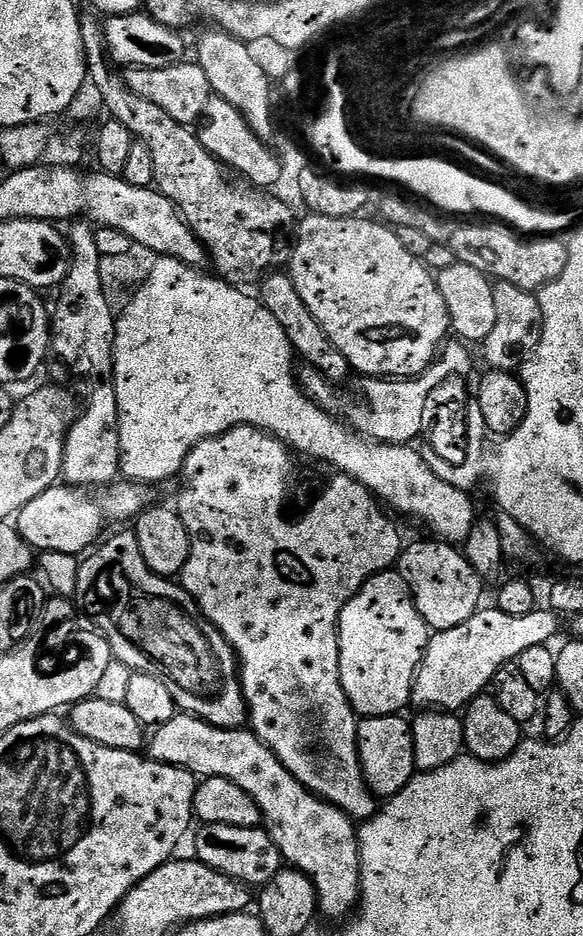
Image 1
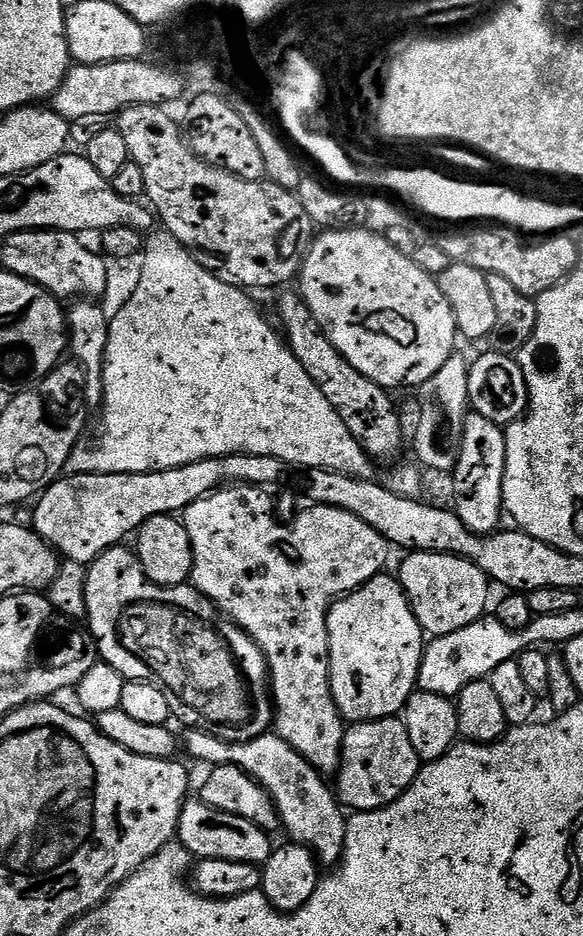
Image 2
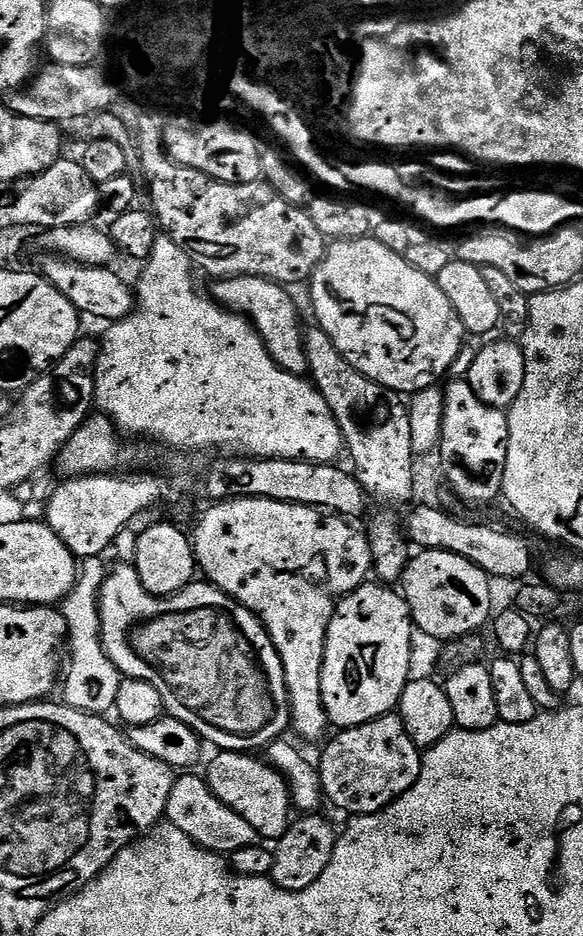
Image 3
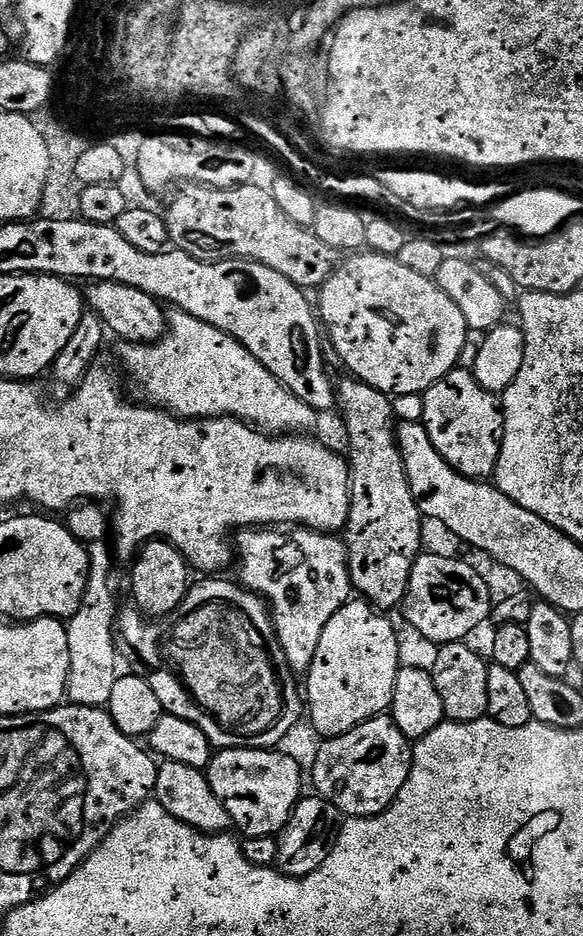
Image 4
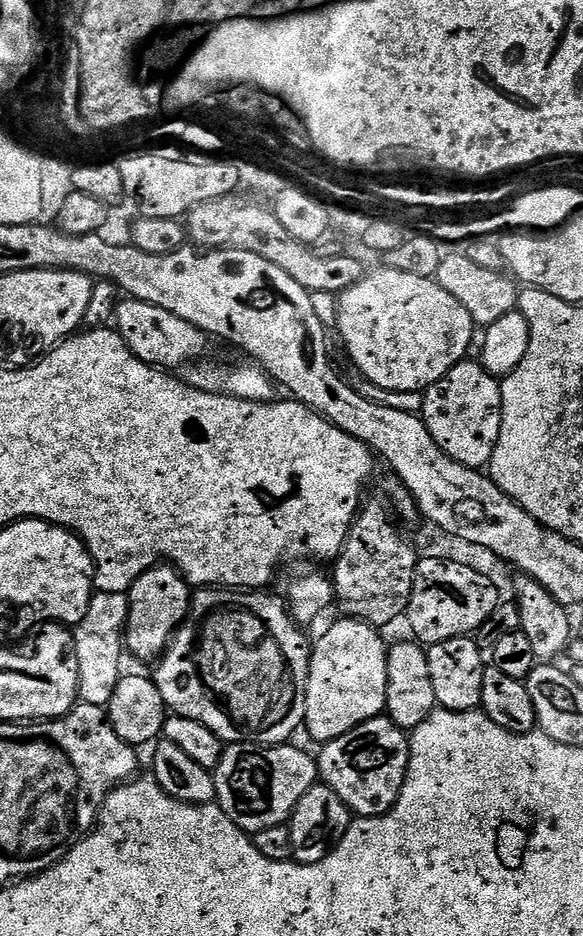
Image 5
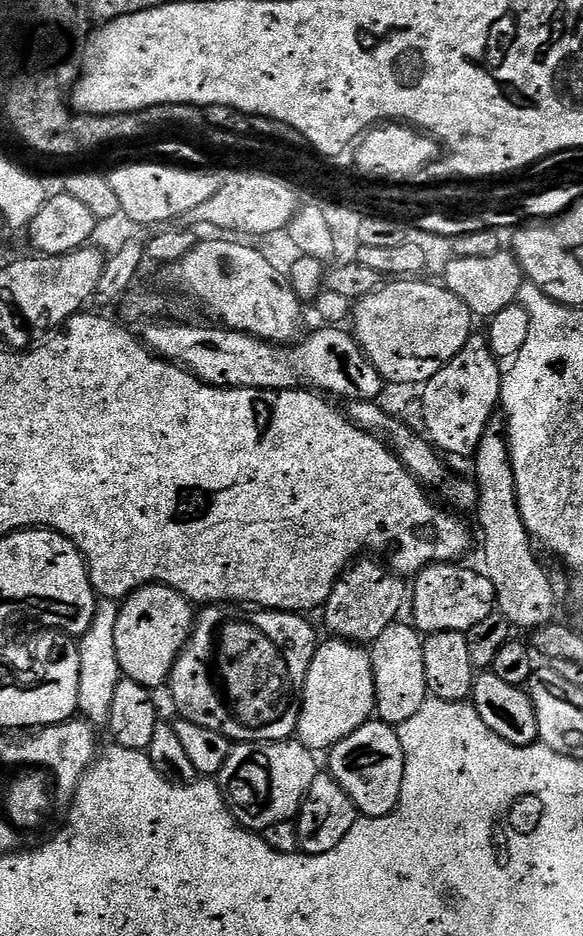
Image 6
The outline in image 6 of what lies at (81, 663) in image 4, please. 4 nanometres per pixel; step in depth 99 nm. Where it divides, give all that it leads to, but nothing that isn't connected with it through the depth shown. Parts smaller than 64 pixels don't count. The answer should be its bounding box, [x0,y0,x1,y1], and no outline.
[78,599,122,726]

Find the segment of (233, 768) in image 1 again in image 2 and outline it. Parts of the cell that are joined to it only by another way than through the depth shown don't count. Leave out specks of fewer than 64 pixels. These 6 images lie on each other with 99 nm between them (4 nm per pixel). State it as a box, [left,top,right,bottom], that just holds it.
[182,730,346,866]

